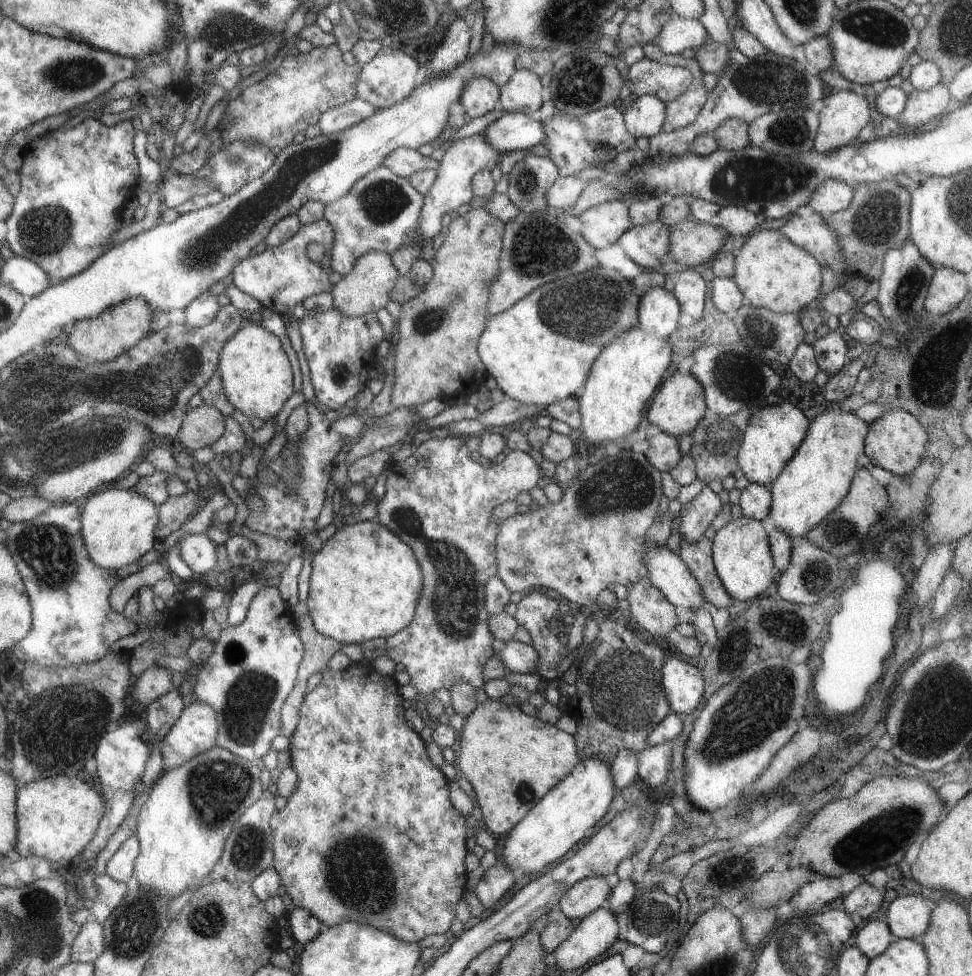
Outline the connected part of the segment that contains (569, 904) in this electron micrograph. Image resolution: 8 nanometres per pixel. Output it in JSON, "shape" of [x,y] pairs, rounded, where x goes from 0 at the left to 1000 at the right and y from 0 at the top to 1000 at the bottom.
{"shape":[[[621,899],[600,900],[580,915],[574,929],[585,942],[599,943],[622,924],[628,913]]]}

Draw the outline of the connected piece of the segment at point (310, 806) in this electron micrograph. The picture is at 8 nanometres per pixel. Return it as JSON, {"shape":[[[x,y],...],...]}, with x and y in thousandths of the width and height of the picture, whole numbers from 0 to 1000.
{"shape":[[[383,678],[362,679],[359,684],[348,689],[341,688],[338,683],[332,689],[332,693],[330,700],[317,711],[313,718],[310,725],[310,739],[301,754],[298,766],[299,779],[300,786],[307,793],[308,802],[306,808],[295,818],[295,825],[281,836],[281,852],[284,858],[281,887],[288,893],[291,907],[295,910],[295,915],[301,921],[305,930],[319,932],[338,950],[370,943],[374,947],[405,957],[412,963],[428,967],[444,957],[461,959],[469,943],[473,922],[477,920],[477,916],[485,914],[484,889],[479,889],[479,881],[484,881],[484,835],[479,836],[467,828],[463,800],[440,775],[440,761],[436,759],[434,752],[428,750],[425,743],[420,742],[414,705],[405,693],[389,691]]]}

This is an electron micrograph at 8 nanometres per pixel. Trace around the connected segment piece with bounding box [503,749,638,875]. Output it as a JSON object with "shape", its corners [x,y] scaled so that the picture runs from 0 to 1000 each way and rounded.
{"shape":[[[644,767],[634,772],[628,785],[615,777],[596,779],[591,789],[558,816],[544,834],[524,852],[517,870],[519,887],[527,893],[537,889],[539,895],[544,897],[558,893],[564,885],[578,879],[626,832],[636,809],[652,800],[656,793],[655,785],[656,774]]]}

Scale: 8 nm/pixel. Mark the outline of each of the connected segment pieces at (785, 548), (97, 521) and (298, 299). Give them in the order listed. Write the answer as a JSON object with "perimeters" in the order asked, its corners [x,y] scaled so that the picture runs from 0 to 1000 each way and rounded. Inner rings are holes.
{"perimeters":[[[[852,415],[832,434],[823,459],[792,497],[794,518],[790,533],[794,533],[796,543],[789,548],[797,586],[801,587],[811,580],[820,553],[827,551],[870,510],[879,487],[885,480],[884,469],[890,465],[893,443],[895,432],[890,432],[880,422],[866,421],[859,415]]],[[[114,498],[93,509],[85,524],[84,535],[84,547],[95,574],[109,584],[120,585],[136,576],[142,576],[154,564],[158,564],[166,537],[166,518],[136,500],[121,501]]],[[[334,223],[311,233],[311,236],[296,248],[286,253],[278,253],[262,262],[256,262],[243,277],[242,292],[270,309],[271,314],[288,323],[301,320],[309,311],[319,313],[326,301],[342,300],[345,292],[340,289],[340,281],[344,278],[342,259],[346,248],[345,234]],[[321,250],[334,253],[334,263],[330,268],[323,268],[317,262],[317,254]]]]}

